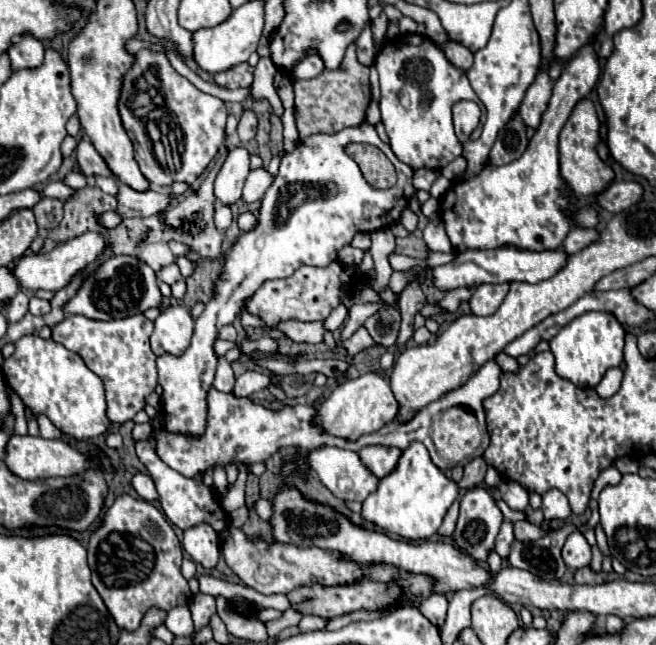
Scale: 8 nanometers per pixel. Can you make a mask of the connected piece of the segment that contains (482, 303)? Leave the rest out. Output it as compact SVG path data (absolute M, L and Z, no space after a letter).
M481 284L481 286L477 286L469 300L471 312L477 316L493 314L505 300L507 290L509 290L509 284Z

